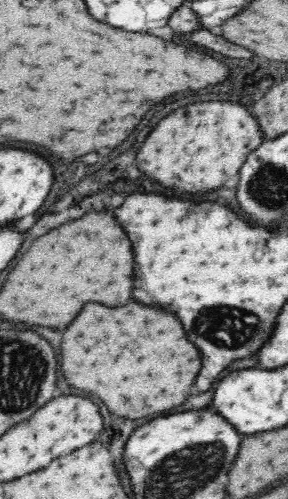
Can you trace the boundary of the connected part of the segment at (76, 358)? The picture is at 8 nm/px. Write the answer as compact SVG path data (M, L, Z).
M137 301L125 307L87 303L63 333L61 371L65 379L71 387L97 393L119 417L141 419L177 407L189 397L199 369L201 355L187 341L179 319Z

